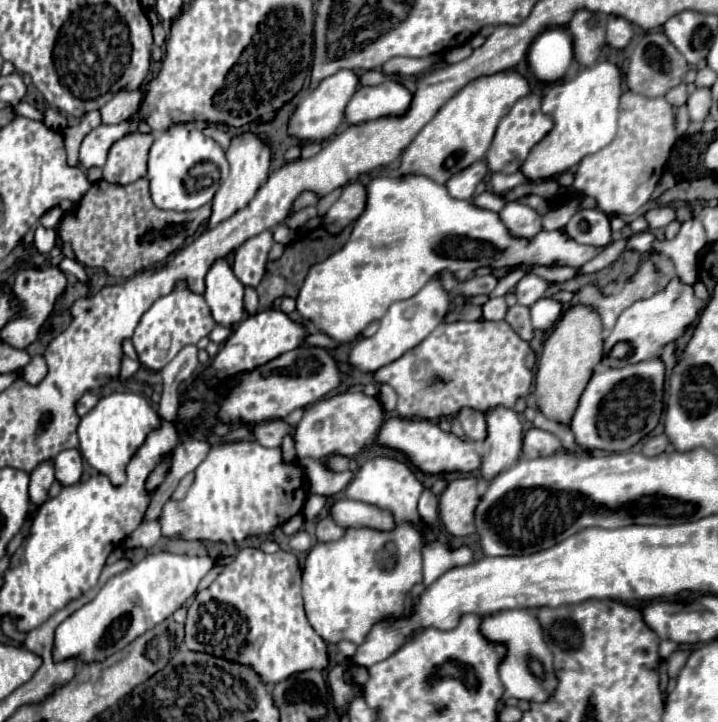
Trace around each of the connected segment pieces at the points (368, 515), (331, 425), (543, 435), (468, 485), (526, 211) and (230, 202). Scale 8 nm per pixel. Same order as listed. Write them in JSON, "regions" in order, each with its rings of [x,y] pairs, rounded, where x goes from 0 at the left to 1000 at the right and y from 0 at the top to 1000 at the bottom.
{"regions":[[[[469,693],[461,701],[461,715],[472,729],[481,731],[522,731],[522,734],[547,734],[547,712],[528,706],[525,701],[494,695],[494,693]]],[[[483,543],[483,546],[450,551],[433,562],[428,562],[419,584],[414,587],[414,596],[408,604],[414,632],[416,634],[436,634],[436,637],[450,637],[464,629],[475,629],[475,632],[486,632],[486,634],[497,632],[508,618],[522,612],[522,604],[525,604],[531,587],[533,587],[533,562],[522,548],[508,548],[506,543]]],[[[737,593],[728,604],[728,632],[731,634],[753,634],[767,632],[781,620],[781,612],[773,601],[753,596],[753,593]]],[[[634,662],[611,687],[611,717],[623,740],[653,742],[662,737],[659,706],[667,695],[662,662]]],[[[709,280],[698,294],[695,294],[701,310],[706,313],[706,319],[717,327],[717,330],[734,330],[742,332],[753,319],[753,299],[737,288],[728,285],[723,280]]],[[[350,186],[330,188],[330,191],[322,194],[322,202],[316,208],[316,222],[322,227],[322,238],[319,238],[319,247],[308,255],[308,260],[302,263],[302,269],[294,280],[294,299],[291,299],[291,307],[288,307],[288,319],[299,316],[308,305],[316,305],[330,291],[341,288],[347,283],[347,277],[352,274],[352,269],[358,266],[358,260],[369,252],[369,247],[375,241],[375,224],[377,224],[375,199],[366,199],[364,194],[358,194]]]]}

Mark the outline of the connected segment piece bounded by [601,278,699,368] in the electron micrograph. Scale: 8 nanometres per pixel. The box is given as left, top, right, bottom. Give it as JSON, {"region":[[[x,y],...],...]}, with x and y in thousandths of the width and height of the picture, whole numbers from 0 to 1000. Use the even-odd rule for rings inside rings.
{"region":[[[937,385],[929,399],[923,404],[915,404],[912,410],[901,413],[901,416],[890,416],[884,421],[879,421],[859,443],[854,460],[848,463],[848,468],[843,471],[843,482],[840,482],[840,496],[837,504],[845,510],[868,510],[873,504],[884,504],[893,499],[904,499],[909,493],[918,493],[918,485],[946,468],[957,452],[968,449],[974,435],[974,418],[965,407],[965,399],[951,393],[946,385]],[[859,474],[870,474],[879,482],[879,490],[870,496],[851,496],[848,488]]]}

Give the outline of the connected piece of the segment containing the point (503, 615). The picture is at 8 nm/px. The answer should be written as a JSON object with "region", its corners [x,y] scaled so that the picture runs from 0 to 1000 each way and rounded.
{"region":[[[734,842],[701,845],[695,850],[675,853],[670,859],[667,873],[681,889],[701,892],[706,898],[703,911],[695,920],[695,939],[703,950],[701,967],[759,972],[765,967],[765,961],[773,956],[776,942],[770,934],[770,906],[756,886],[753,864],[748,861],[748,853]]]}

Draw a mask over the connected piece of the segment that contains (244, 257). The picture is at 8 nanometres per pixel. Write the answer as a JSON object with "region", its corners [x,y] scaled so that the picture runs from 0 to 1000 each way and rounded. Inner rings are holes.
{"region":[[[369,319],[344,335],[338,335],[327,346],[327,360],[325,360],[325,377],[327,382],[350,399],[358,399],[366,380],[369,380],[369,366],[372,366],[372,349],[380,341],[380,327],[377,319]]]}

